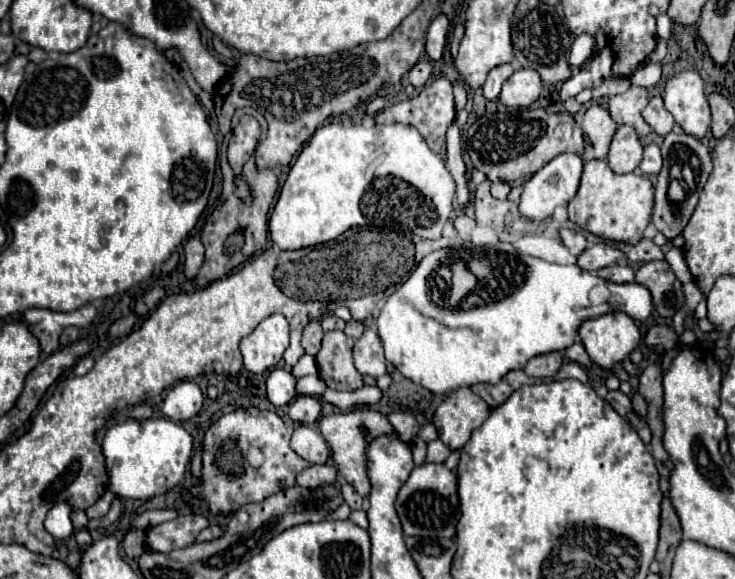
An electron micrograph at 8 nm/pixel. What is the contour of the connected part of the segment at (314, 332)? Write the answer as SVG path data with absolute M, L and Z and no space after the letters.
M316 320L310 322L304 330L304 336L302 336L302 348L306 350L306 354L316 356L322 346L322 338L324 338L324 332L322 332L320 322L316 322Z

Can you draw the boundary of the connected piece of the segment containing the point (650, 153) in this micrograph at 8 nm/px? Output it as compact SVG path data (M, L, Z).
M650 144L644 148L644 158L640 162L640 172L646 176L658 174L662 168L662 156L660 156L660 148L656 144Z

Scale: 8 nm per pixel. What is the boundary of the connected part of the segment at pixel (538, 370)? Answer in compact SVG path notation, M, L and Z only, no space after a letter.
M550 352L542 356L534 356L526 366L524 372L532 378L552 378L564 364L564 356L560 352Z

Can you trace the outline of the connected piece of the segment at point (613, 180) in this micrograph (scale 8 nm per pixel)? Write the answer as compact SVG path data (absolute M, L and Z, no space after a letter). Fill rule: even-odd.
M590 160L584 164L584 174L574 200L568 202L568 214L574 224L596 236L636 244L642 240L644 230L652 218L652 206L654 188L646 176L636 172L616 174L606 160Z

